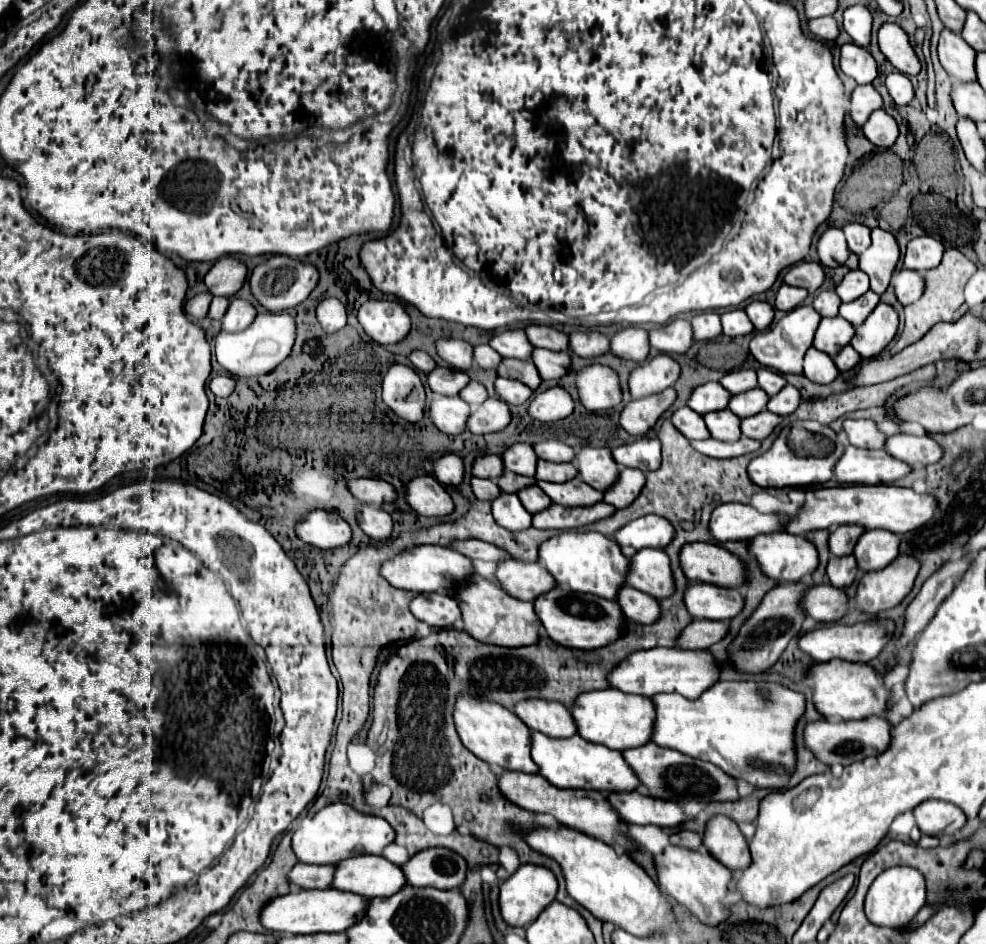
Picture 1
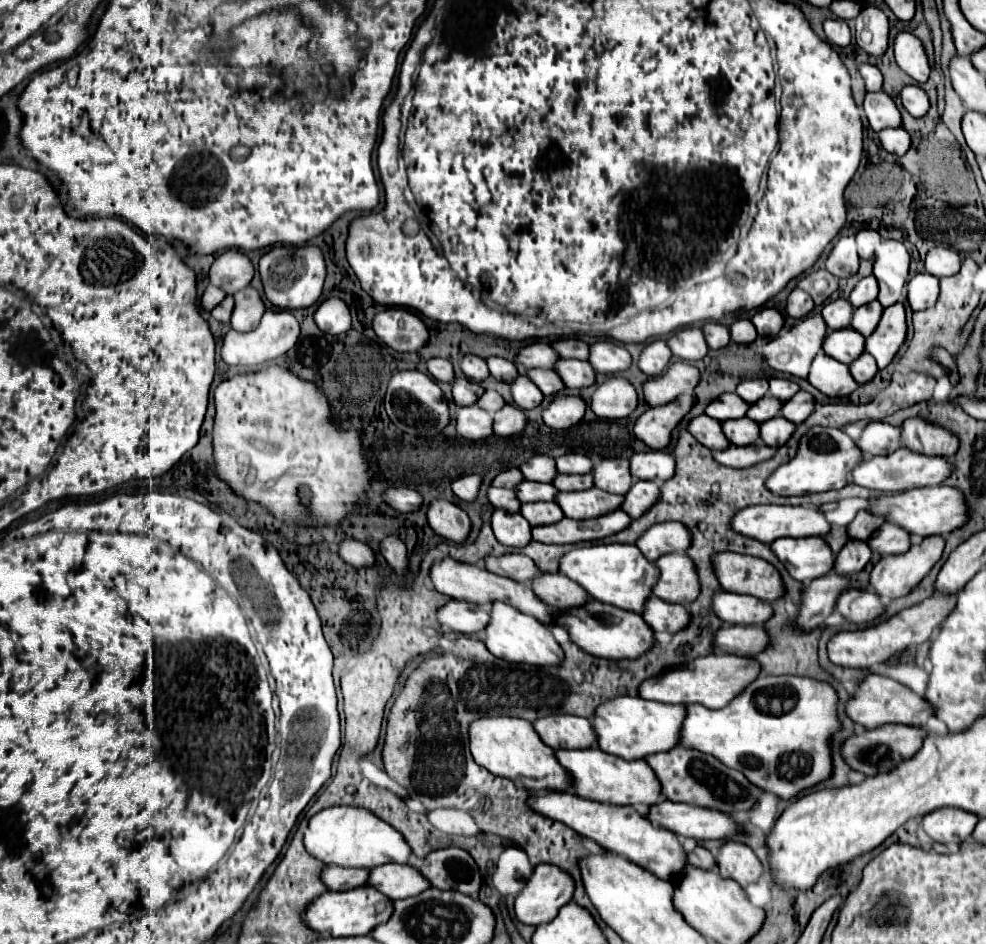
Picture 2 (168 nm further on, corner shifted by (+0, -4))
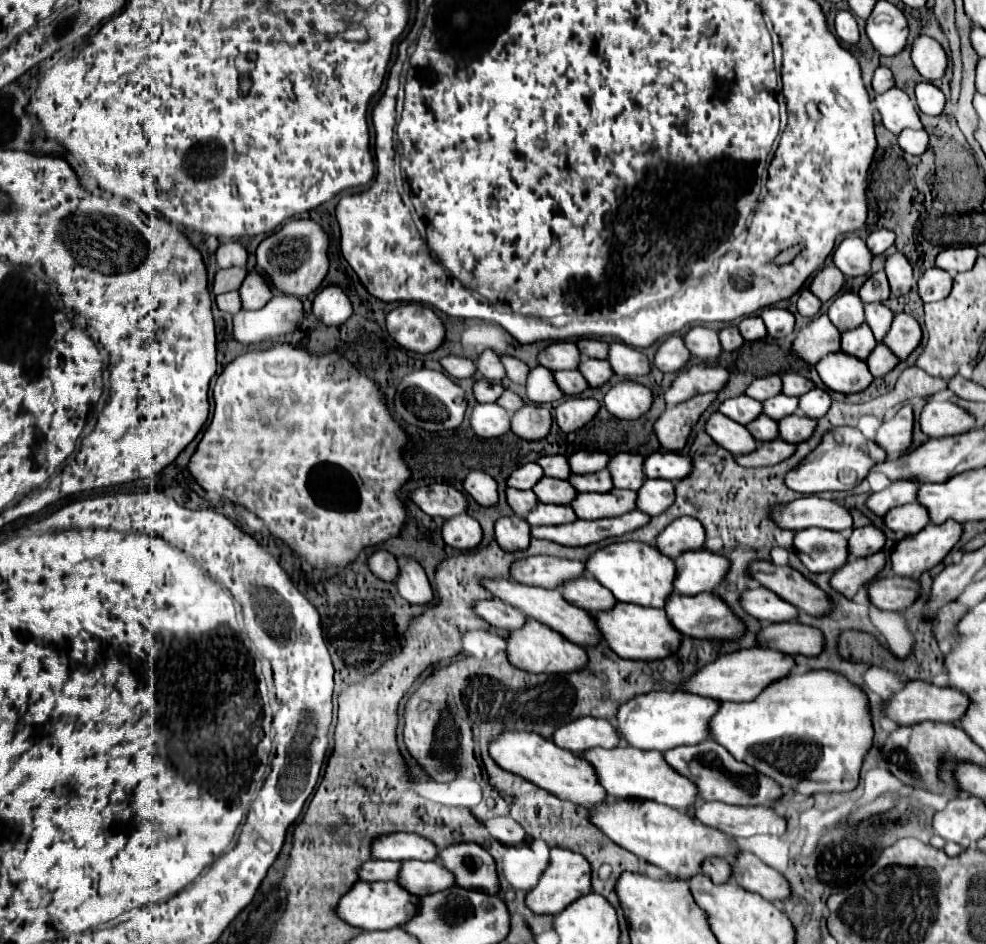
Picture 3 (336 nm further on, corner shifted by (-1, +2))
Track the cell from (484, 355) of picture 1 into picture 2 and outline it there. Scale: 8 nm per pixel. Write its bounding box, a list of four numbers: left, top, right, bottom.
[487,357,517,383]

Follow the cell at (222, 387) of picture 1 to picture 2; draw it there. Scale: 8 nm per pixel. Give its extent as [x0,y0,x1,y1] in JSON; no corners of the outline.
[213,365,369,521]

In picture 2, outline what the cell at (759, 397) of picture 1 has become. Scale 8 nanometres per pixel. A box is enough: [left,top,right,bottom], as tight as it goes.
[747,395,781,423]

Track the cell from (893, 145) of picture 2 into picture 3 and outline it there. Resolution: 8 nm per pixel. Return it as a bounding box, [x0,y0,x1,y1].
[898,129,928,155]

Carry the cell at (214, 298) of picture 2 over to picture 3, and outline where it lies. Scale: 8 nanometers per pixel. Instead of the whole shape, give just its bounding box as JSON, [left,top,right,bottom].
[214,267,248,295]

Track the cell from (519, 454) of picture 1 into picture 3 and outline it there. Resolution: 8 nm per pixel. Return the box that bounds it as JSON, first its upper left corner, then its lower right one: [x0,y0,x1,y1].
[536,455,572,479]

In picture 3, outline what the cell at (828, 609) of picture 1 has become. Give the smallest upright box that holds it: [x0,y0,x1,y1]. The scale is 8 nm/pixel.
[868,577,920,611]

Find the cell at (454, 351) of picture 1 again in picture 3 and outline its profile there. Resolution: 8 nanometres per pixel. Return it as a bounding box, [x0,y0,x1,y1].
[476,351,506,381]

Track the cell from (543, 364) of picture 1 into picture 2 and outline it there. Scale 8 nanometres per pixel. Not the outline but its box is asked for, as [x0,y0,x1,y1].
[553,359,595,389]

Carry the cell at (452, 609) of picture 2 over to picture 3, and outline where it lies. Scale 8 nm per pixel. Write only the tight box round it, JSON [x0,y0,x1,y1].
[476,599,526,631]

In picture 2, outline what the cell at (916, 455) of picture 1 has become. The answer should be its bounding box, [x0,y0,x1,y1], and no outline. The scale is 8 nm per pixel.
[901,417,959,457]

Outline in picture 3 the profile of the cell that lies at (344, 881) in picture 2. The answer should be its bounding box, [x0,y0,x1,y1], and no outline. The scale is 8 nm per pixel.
[358,859,400,881]

